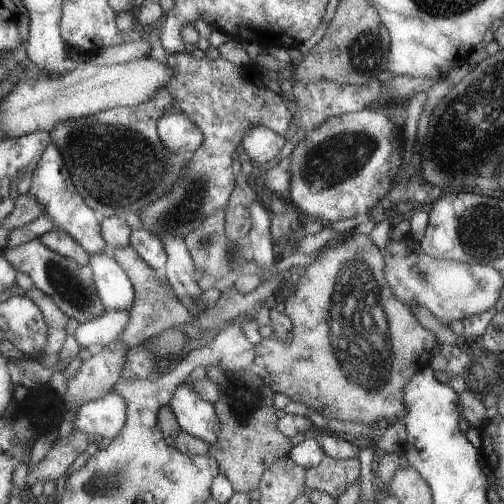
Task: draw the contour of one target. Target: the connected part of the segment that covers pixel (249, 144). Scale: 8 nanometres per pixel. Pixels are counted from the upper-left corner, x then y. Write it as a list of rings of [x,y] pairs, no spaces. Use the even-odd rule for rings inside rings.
[[[257,125],[247,132],[242,141],[244,152],[251,161],[259,163],[261,169],[271,167],[277,160],[279,152],[285,146],[286,137],[268,127]]]

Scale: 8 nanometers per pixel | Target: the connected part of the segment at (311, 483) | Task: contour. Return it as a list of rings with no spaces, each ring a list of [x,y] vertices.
[[[326,457],[319,467],[311,468],[306,475],[307,489],[322,491],[335,499],[345,494],[345,490],[361,476],[359,458],[349,461]]]

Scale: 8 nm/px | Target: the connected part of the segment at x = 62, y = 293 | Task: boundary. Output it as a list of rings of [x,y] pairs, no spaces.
[[[39,238],[17,247],[7,246],[1,254],[11,267],[19,273],[28,275],[34,287],[51,296],[67,317],[79,323],[85,323],[105,311],[94,288],[94,277],[90,265],[80,266],[80,263],[75,260],[59,255],[49,246],[42,244]]]

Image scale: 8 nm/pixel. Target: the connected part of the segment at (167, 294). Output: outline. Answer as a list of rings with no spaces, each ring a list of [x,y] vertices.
[[[133,246],[117,247],[114,249],[113,256],[125,270],[136,291],[134,307],[130,312],[130,323],[118,339],[121,345],[133,349],[167,330],[192,322],[193,318],[185,304],[182,304],[181,300],[177,298],[168,282],[163,283],[160,280],[162,271],[150,268],[134,250]]]

